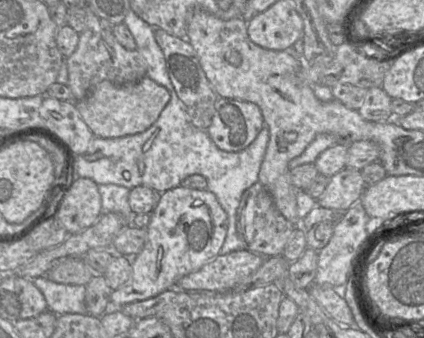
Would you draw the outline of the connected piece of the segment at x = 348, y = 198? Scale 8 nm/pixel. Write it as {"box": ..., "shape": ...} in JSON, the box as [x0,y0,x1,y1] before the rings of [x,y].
{"box":[318,167,366,211],"shape":[[[345,167],[330,178],[318,205],[336,211],[347,211],[359,202],[366,188],[361,170]]]}

